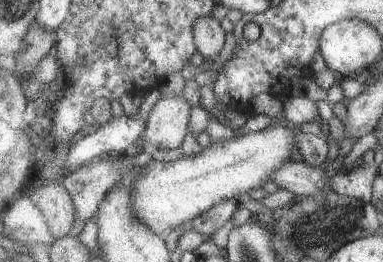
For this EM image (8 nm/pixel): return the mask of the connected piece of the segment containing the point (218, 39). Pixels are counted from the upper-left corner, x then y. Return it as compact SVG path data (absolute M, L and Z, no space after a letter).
M204 16L194 24L194 38L199 52L207 58L216 58L224 50L226 30L220 20L212 16Z

